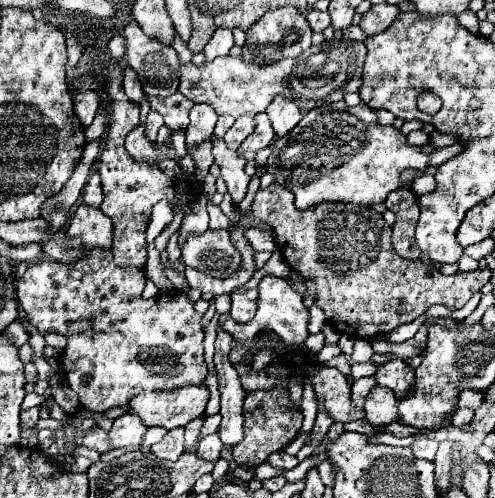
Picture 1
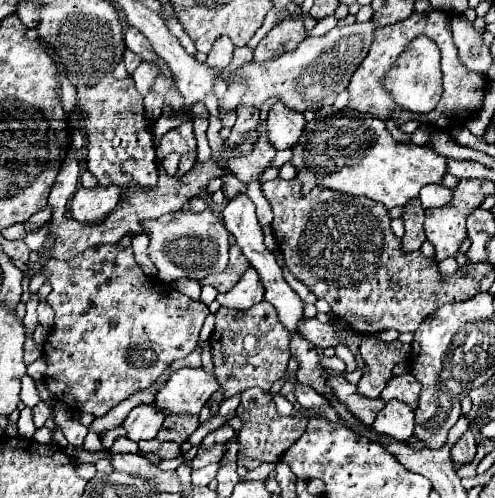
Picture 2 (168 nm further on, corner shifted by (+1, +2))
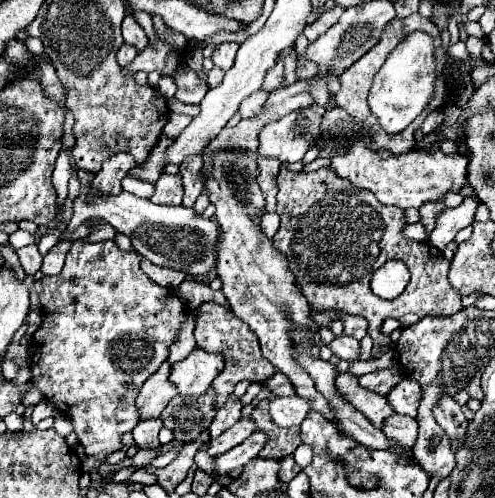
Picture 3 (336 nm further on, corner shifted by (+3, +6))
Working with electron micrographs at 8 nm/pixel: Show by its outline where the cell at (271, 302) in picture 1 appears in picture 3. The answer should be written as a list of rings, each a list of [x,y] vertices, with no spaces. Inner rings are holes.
[[[347,334],[337,336],[337,338],[329,344],[329,348],[333,350],[333,354],[335,354],[337,358],[347,360],[347,362],[359,360],[359,354],[361,354],[361,344],[359,344],[359,340],[355,340],[353,336],[347,336]]]

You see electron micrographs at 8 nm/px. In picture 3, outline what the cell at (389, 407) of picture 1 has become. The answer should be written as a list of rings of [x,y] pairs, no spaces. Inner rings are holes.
[[[393,414],[391,418],[385,420],[383,434],[387,436],[389,442],[411,450],[417,442],[417,420],[415,418],[405,418],[401,414]]]

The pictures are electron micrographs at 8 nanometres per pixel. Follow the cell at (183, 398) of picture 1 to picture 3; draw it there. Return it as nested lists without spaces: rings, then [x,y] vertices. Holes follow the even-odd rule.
[[[195,348],[185,360],[173,364],[169,378],[179,388],[181,396],[197,396],[205,394],[223,366],[223,354]]]

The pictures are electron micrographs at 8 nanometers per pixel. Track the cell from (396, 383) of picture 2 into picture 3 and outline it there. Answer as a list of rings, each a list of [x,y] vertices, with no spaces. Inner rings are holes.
[[[403,378],[389,394],[389,404],[397,414],[405,414],[411,418],[417,418],[417,408],[421,400],[421,388],[411,378]]]

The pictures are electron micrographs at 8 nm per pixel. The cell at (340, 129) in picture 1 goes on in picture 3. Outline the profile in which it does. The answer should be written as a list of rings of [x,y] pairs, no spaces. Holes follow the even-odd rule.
[[[341,108],[329,110],[323,122],[321,140],[315,146],[321,150],[321,156],[331,158],[331,168],[335,168],[341,178],[351,180],[351,184],[357,188],[373,192],[375,198],[385,206],[397,206],[403,210],[421,208],[427,202],[441,200],[447,192],[459,192],[467,184],[467,156],[445,156],[441,150],[411,150],[407,154],[381,160],[375,150],[369,150],[369,138],[361,138],[361,126],[357,126]]]

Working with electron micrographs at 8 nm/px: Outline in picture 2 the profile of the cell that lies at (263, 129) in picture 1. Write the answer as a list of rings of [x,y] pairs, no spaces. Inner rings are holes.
[[[259,138],[259,142],[251,148],[249,154],[237,156],[237,158],[233,156],[227,164],[239,176],[239,180],[247,184],[249,180],[257,180],[257,176],[271,164],[273,156],[275,156],[275,146]]]

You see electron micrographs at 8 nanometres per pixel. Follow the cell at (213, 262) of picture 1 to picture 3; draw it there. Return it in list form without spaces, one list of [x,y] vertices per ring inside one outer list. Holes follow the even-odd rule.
[[[77,170],[77,178],[81,182],[81,192],[73,200],[73,216],[63,236],[69,236],[79,224],[83,224],[89,218],[101,218],[107,224],[111,224],[117,232],[129,236],[133,242],[133,250],[145,256],[151,264],[181,270],[189,276],[207,274],[215,266],[215,242],[219,238],[219,228],[213,218],[203,218],[195,214],[195,210],[185,206],[159,206],[151,200],[137,198],[129,192],[121,192],[117,196],[91,198],[91,180],[95,178],[95,174]]]

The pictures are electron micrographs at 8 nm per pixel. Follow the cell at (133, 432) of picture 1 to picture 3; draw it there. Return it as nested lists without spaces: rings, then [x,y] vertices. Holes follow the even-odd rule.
[[[165,362],[153,374],[153,378],[145,380],[145,384],[141,388],[141,394],[137,398],[141,418],[157,418],[161,414],[161,410],[167,406],[167,402],[173,396],[177,396],[177,388],[169,380],[169,372],[171,372],[171,364]]]

